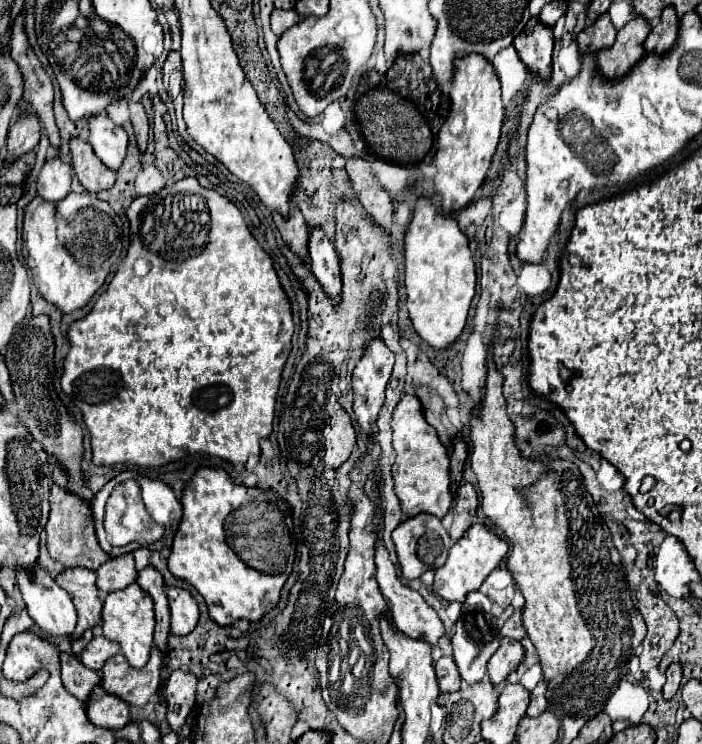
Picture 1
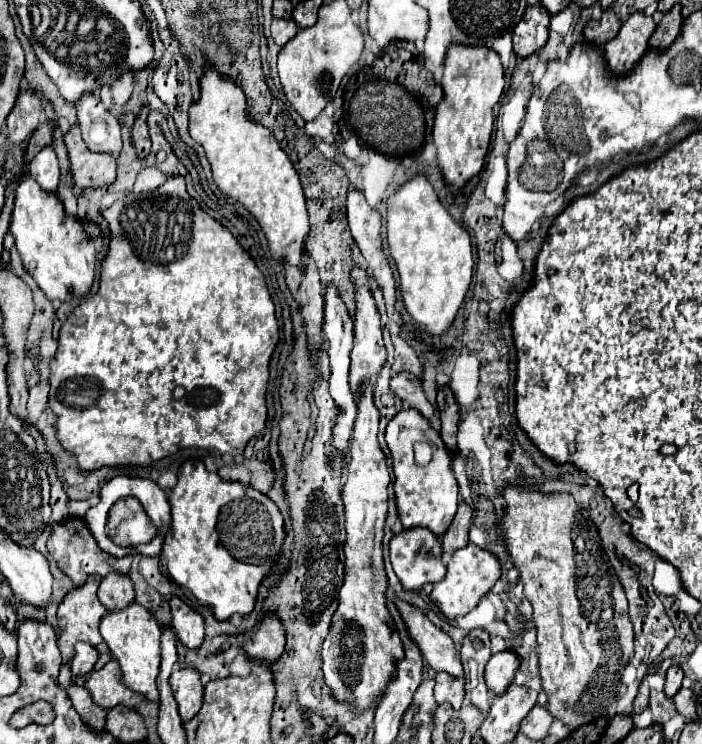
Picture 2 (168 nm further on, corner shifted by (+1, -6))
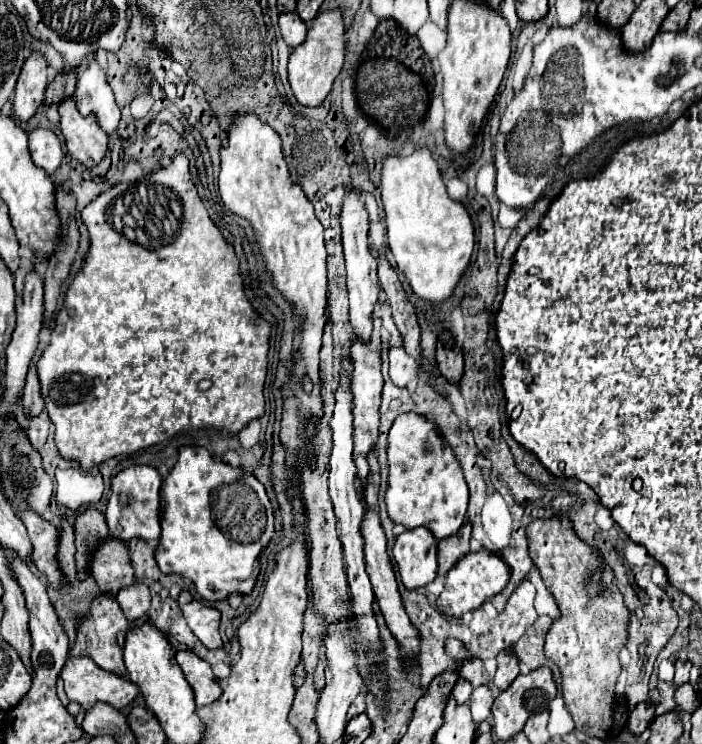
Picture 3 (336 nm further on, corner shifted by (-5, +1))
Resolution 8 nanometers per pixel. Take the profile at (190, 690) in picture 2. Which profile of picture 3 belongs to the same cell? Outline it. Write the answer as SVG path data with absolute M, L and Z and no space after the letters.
M190 649L178 651L176 661L178 661L180 669L184 671L184 677L188 679L188 683L194 689L198 707L214 703L222 695L222 689L220 689L216 677L212 675L212 667L206 661L202 661L194 651L190 651Z

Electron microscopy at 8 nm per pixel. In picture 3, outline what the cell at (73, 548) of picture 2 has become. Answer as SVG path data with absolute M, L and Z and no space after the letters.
M118 539L96 545L96 551L92 553L90 573L96 579L100 591L112 597L116 597L122 587L134 583L134 569L128 549Z

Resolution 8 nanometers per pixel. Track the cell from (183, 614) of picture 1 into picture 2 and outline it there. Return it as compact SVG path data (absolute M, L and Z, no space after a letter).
M178 596L170 600L170 614L172 614L172 628L176 630L178 640L186 648L198 648L204 640L204 620L202 616L184 604Z

